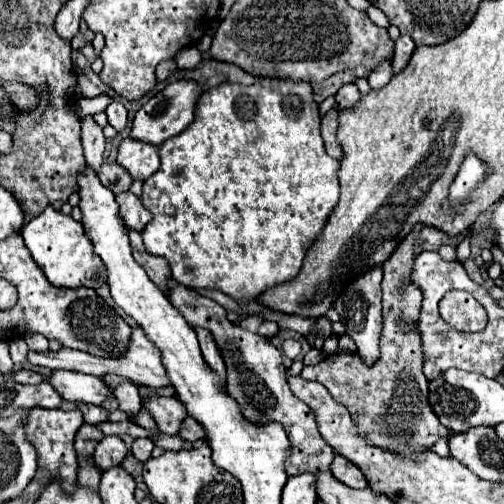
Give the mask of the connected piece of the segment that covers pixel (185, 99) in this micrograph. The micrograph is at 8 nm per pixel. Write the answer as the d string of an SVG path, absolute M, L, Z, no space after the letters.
M174 81L174 83L166 85L164 91L154 95L146 105L142 105L138 109L136 123L132 125L130 137L136 141L150 143L150 145L162 145L166 139L178 135L192 123L196 99L200 97L200 93L202 93L202 89L194 81Z

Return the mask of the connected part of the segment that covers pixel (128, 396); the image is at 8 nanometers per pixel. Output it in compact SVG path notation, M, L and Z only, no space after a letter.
M130 381L122 383L120 387L114 389L114 395L116 395L118 403L120 403L120 411L124 411L128 415L136 415L142 409L138 387L134 383L130 383Z

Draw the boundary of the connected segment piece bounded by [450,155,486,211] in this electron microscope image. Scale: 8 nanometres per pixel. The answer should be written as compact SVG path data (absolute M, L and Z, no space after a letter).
M468 155L460 167L460 173L456 175L452 187L450 187L450 203L456 211L464 209L464 199L466 195L480 183L484 181L484 173L486 173L486 165L482 165L482 161L474 155Z

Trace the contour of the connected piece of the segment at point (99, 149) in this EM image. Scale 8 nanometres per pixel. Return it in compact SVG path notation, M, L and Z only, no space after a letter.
M92 117L82 119L82 145L84 145L86 163L98 171L104 155L104 133L102 127L96 125Z

